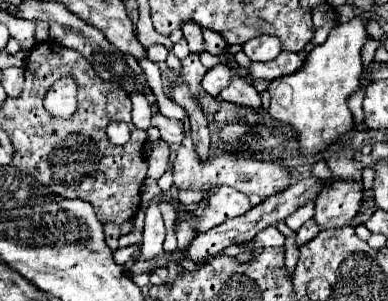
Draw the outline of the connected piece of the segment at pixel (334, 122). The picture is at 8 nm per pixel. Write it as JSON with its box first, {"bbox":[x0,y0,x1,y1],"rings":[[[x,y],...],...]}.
{"bbox":[269,17,367,155],"rings":[[[353,17],[347,23],[339,23],[327,35],[325,43],[315,45],[305,57],[305,63],[293,75],[273,79],[269,83],[271,107],[269,113],[283,123],[293,125],[297,131],[301,153],[313,155],[325,149],[329,143],[353,129],[353,115],[347,107],[347,97],[357,91],[363,75],[361,49],[367,43],[367,17]]]}

